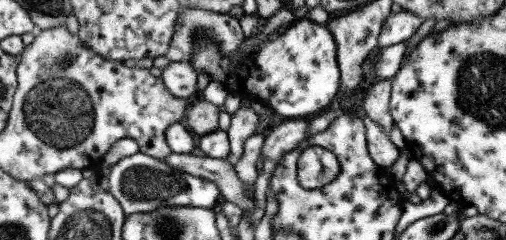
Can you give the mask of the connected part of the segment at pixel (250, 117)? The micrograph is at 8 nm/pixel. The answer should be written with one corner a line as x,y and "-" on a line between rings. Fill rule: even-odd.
239,107
231,117
231,123
225,133
229,142
229,156
231,162
237,162
247,137
255,133
258,117
250,107

